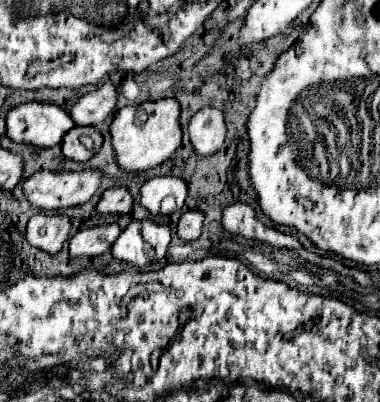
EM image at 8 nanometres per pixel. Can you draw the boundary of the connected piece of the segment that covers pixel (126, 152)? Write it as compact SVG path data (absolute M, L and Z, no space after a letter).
M170 98L158 102L144 102L138 106L126 106L118 110L114 122L110 124L110 142L120 170L142 172L166 162L174 154L174 148L178 148L182 142L178 118L180 106L176 100Z

